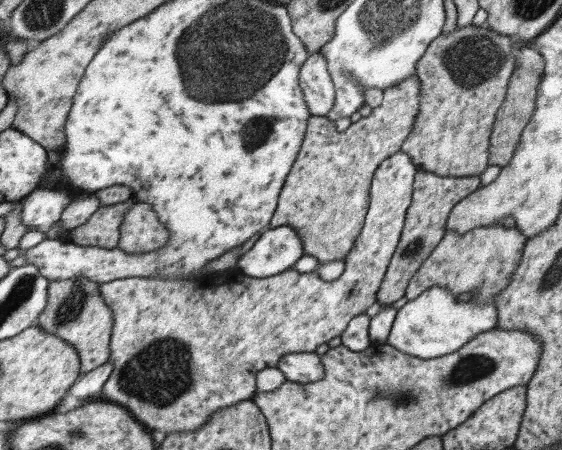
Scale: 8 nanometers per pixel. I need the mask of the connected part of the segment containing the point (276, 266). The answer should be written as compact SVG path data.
M284 225L262 233L252 248L238 259L237 268L246 276L264 278L287 271L304 255L296 229Z

